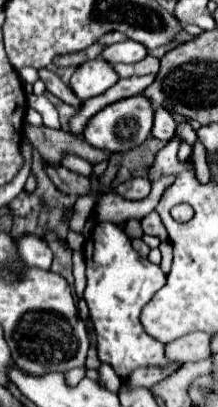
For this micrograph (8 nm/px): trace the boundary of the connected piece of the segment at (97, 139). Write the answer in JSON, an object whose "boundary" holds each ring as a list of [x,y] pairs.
{"boundary":[[[134,95],[128,99],[122,99],[118,103],[108,105],[106,109],[98,111],[88,125],[82,131],[82,137],[86,143],[90,143],[96,149],[108,151],[108,153],[128,153],[132,149],[136,149],[140,143],[146,141],[146,137],[152,131],[152,121],[154,121],[154,109],[152,103],[142,97],[142,95]]]}

